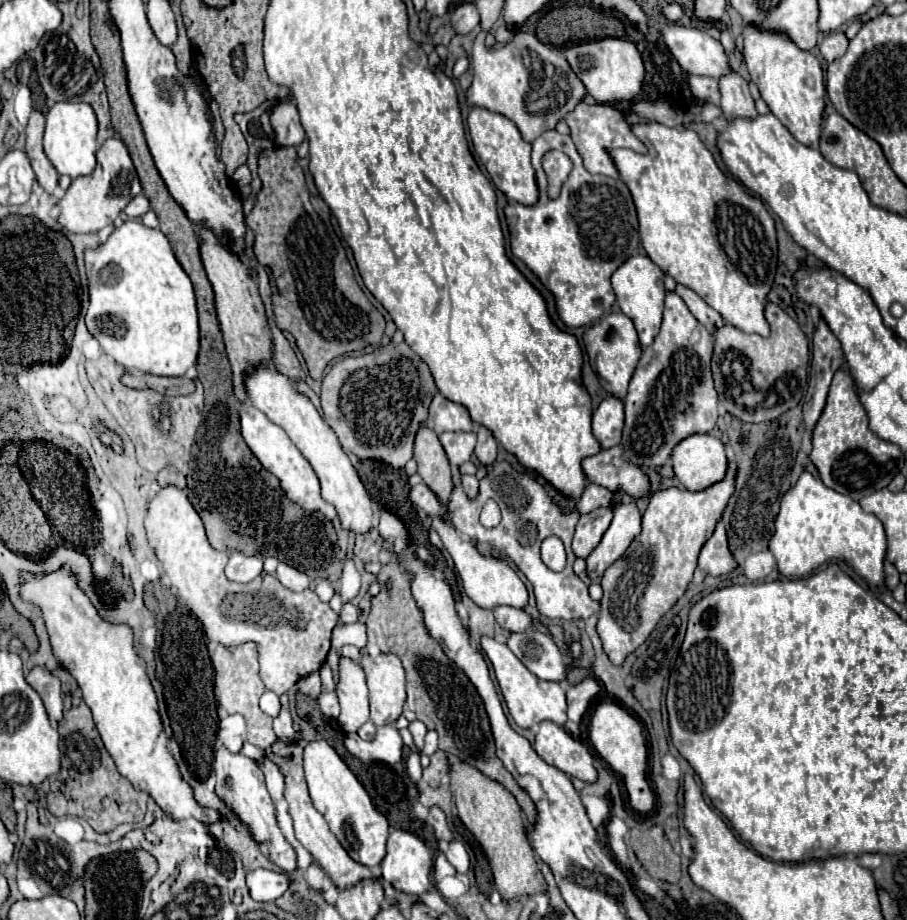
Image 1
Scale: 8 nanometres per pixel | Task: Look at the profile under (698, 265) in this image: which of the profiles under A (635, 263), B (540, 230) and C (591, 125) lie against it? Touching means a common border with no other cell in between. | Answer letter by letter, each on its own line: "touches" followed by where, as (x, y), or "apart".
A: touches (655, 264)
B: touches (634, 205)
C: touches (628, 148)

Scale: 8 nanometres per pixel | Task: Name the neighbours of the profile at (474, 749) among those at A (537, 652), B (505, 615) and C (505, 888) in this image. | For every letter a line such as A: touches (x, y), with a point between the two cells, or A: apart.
A: apart
B: apart
C: touches (497, 782)

